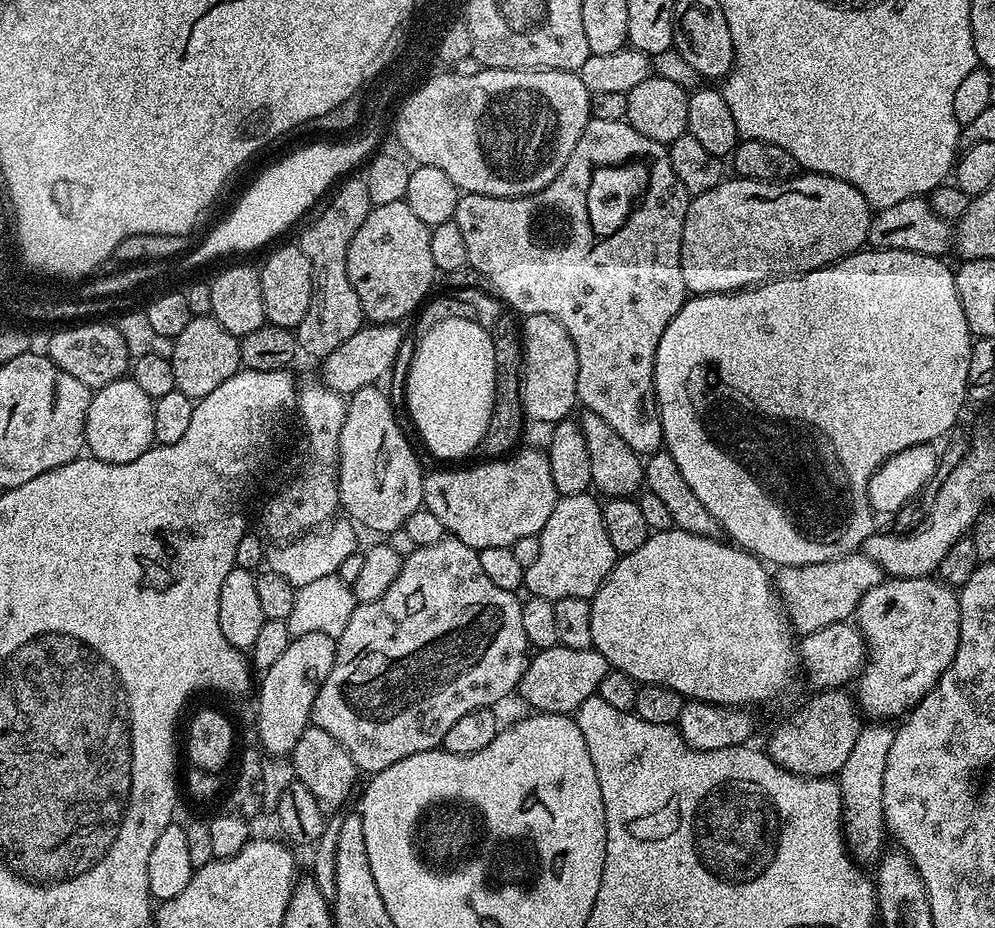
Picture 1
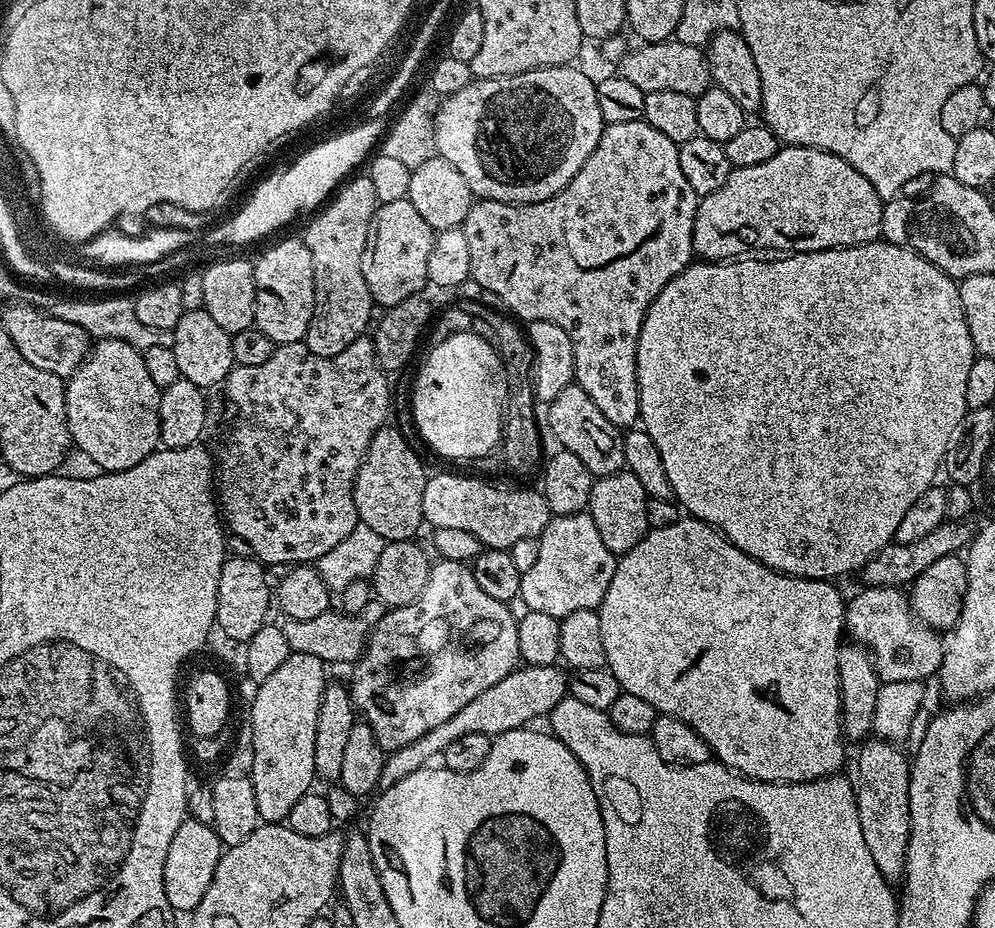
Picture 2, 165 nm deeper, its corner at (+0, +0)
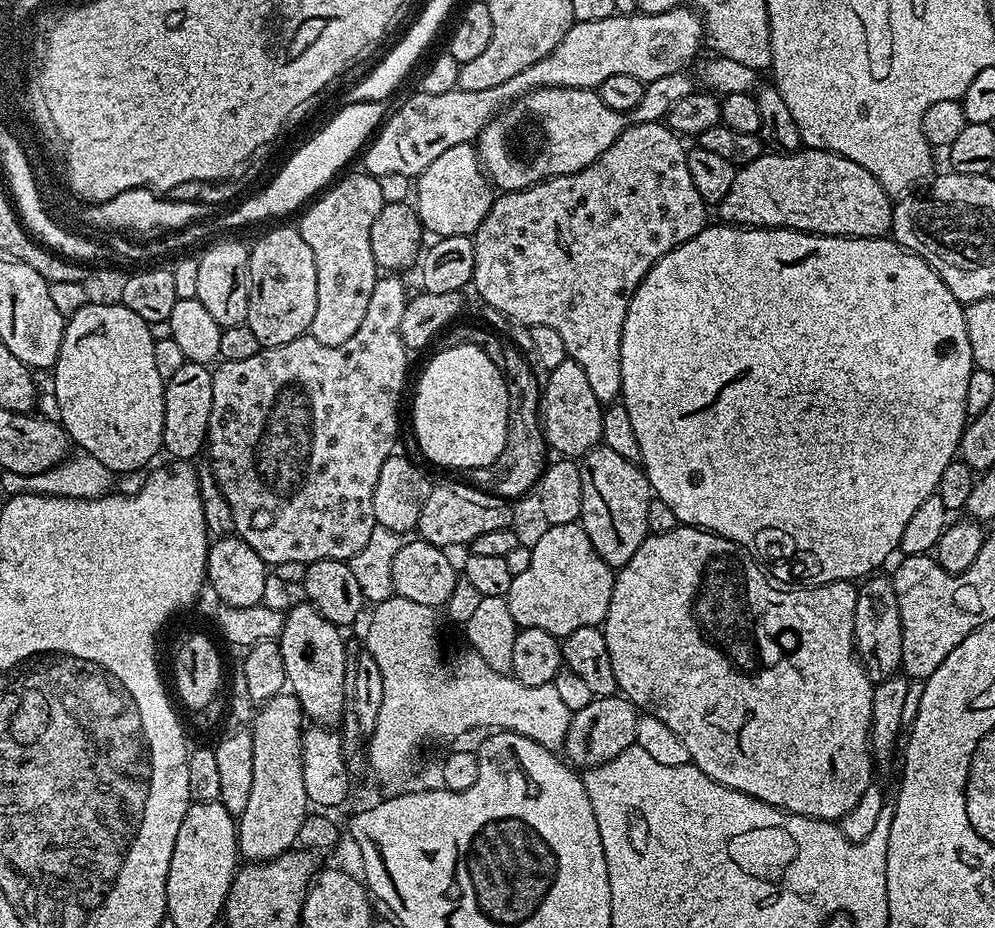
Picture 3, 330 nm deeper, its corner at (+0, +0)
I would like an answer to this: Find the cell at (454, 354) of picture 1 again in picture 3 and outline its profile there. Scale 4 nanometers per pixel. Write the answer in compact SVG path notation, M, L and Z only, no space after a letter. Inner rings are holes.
M463 342L444 348L424 368L416 384L416 401L412 404L412 428L428 460L444 468L481 468L490 466L506 446L508 437L508 391L504 376L481 348Z

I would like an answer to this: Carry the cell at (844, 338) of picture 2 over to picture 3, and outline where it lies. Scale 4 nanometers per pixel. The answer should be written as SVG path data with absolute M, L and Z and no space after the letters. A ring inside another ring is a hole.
M716 222L716 225L714 225L714 226L713 226L713 228L712 228L712 225L711 225L711 226L706 226L706 227L705 227L705 228L703 228L703 230L702 230L702 231L701 231L701 232L699 232L699 234L698 234L698 235L696 235L696 236L695 236L695 237L694 237L694 238L690 238L690 239L689 239L689 240L687 240L687 241L686 241L686 242L682 242L682 246L678 246L678 247L677 247L677 248L675 248L675 249L674 249L674 250L670 250L670 254L666 254L666 255L665 255L665 256L664 256L664 257L662 257L662 259L660 259L660 261L659 261L659 262L657 262L657 263L656 263L656 265L654 265L654 266L653 266L653 268L652 268L652 269L650 269L650 270L649 270L649 272L648 272L648 273L647 273L647 274L646 274L646 278L642 278L642 282L641 282L641 283L640 283L640 285L639 285L639 286L638 286L638 290L634 290L634 294L633 294L633 295L632 295L632 297L631 297L631 298L630 298L630 306L629 306L629 307L628 307L628 309L627 309L627 310L626 310L626 322L625 322L625 323L624 323L624 325L623 325L623 326L622 326L622 346L621 346L621 347L620 347L620 349L621 349L621 350L622 350L622 390L621 390L621 391L620 391L620 394L621 394L621 397L622 397L622 403L623 403L623 404L624 404L624 405L625 405L625 406L626 406L626 414L630 414L630 422L631 422L631 424L633 424L633 425L634 425L634 435L635 435L635 436L636 436L636 437L638 437L638 446L639 446L639 447L640 447L640 459L639 459L639 463L640 463L640 464L641 464L641 465L642 465L642 467L643 467L643 469L644 469L644 474L645 474L645 476L647 476L647 477L648 477L648 484L649 484L649 486L650 486L650 487L651 487L651 488L652 488L652 491L653 491L653 493L654 493L654 496L655 496L655 499L657 499L657 500L661 500L661 501L662 501L662 502L666 502L666 506L670 506L670 510L674 510L674 514L675 514L675 515L676 515L676 517L677 517L677 518L678 518L678 519L680 519L680 522L681 522L681 525L684 525L684 526L691 526L691 527L693 527L693 528L702 528L702 529L704 529L704 531L705 531L705 532L715 532L715 533L716 533L716 535L717 535L717 536L725 536L725 538L727 538L727 540L733 540L733 541L734 541L734 542L735 542L735 544L739 544L739 545L740 545L740 547L741 547L741 548L743 548L743 549L744 549L744 551L745 551L745 552L747 552L747 553L748 553L748 555L749 555L749 556L751 556L751 557L752 557L752 559L753 559L753 560L755 560L755 561L757 561L757 562L759 562L759 563L760 563L760 564L761 564L761 565L763 565L763 567L764 567L764 568L765 568L765 569L766 569L766 572L767 572L767 575L768 575L768 576L769 576L769 577L771 577L771 579L772 579L772 580L773 580L773 581L776 581L776 582L795 582L795 583L796 583L796 584L797 584L797 585L800 585L800 586L815 586L815 585L818 585L818 584L833 584L833 583L834 583L834 582L838 582L838 581L839 581L839 580L846 580L846 581L849 581L849 582L856 582L856 581L859 581L859 580L860 580L860 579L861 579L861 578L867 578L867 577L869 577L869 576L871 576L871 575L873 575L873 573L875 573L875 572L876 572L876 571L877 571L877 570L880 570L880 569L883 569L883 568L880 568L880 567L882 567L882 566L883 566L883 564L884 564L884 563L886 563L886 562L887 562L887 560L888 560L888 559L890 559L890 558L891 558L891 556L892 556L892 551L893 551L893 552L894 552L894 553L895 553L895 552L896 552L896 551L897 551L897 549L899 549L899 547L900 547L900 539L901 539L901 538L902 538L902 530L906 530L906 522L910 522L910 517L911 517L911 516L912 516L912 515L914 515L914 510L918 510L918 506L922 506L922 502L926 502L926 498L930 498L930 497L931 497L931 496L934 496L934 495L936 495L936 487L937 487L937 486L938 486L938 482L939 482L939 481L940 481L940 479L941 479L941 478L942 478L942 470L946 470L946 466L950 466L950 462L951 462L951 461L952 461L952 460L955 460L955 459L957 459L957 456L958 456L958 449L959 449L959 446L960 446L960 439L961 439L961 438L962 438L962 434L963 434L963 433L964 433L964 429L965 429L965 427L966 427L966 417L967 417L967 416L968 416L968 411L967 411L967 410L966 410L966 386L967 386L967 385L968 385L968 384L969 384L969 382L970 382L970 374L971 374L971 373L972 373L972 370L973 370L973 367L974 367L974 365L973 365L973 363L972 363L972 351L971 351L971 350L970 350L970 338L966 338L966 318L965 318L965 317L964 317L964 305L963 305L963 304L961 304L961 303L960 303L960 301L958 301L958 300L956 300L956 299L955 299L955 298L954 298L954 294L950 294L950 290L949 290L949 289L948 289L948 287L947 287L947 286L946 286L946 282L942 282L942 278L941 278L941 277L940 277L940 275L939 275L939 274L937 274L937 272L935 272L935 271L934 271L934 269L933 269L933 268L931 268L931 266L929 266L929 265L928 265L928 264L927 264L927 262L925 262L925 261L924 261L924 260L923 260L923 259L922 259L922 258L921 258L921 257L920 257L920 256L916 256L916 255L915 255L915 254L914 254L914 253L913 253L913 252L910 252L910 251L908 251L908 249L907 249L907 248L904 248L904 247L903 247L903 246L901 246L901 245L900 245L900 244L897 244L897 243L896 243L896 241L895 241L895 240L893 240L893 239L891 239L891 238L873 238L873 237L871 237L871 236L818 236L818 235L815 235L815 234L813 234L813 233L811 233L811 232L796 232L796 231L795 231L795 230L793 230L793 229L792 229L792 228L746 228L746 227L743 227L743 226L737 226L737 225L734 225L734 224L725 224L725 223L723 223L723 222Z

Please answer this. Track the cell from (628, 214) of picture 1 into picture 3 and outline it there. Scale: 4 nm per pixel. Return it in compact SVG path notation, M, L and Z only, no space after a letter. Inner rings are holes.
M629 123L624 133L614 141L607 150L590 166L586 166L581 172L556 176L552 180L543 180L529 188L523 188L517 192L504 192L493 199L486 218L482 218L482 226L472 236L474 246L474 274L471 287L481 296L484 304L494 306L494 310L500 312L501 317L513 316L521 320L525 326L541 324L550 326L550 330L558 330L562 334L564 351L567 359L578 362L582 370L586 370L586 378L590 378L590 387L594 390L594 398L598 398L601 405L607 406L621 399L622 390L622 326L626 322L626 310L630 306L630 298L634 290L646 278L646 274L656 265L670 250L682 246L690 238L694 238L706 227L704 211L706 205L703 198L694 190L694 181L690 178L690 166L686 166L686 144L677 136L667 123L655 124Z

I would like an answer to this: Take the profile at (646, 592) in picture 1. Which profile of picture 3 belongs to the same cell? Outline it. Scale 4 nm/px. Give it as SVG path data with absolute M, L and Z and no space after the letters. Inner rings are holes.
M691 526L675 528L670 530L670 534L658 534L657 536L649 534L645 536L642 546L638 546L638 550L634 550L634 558L630 558L630 562L623 564L615 573L615 577L616 581L612 587L610 606L602 627L606 638L606 646L610 650L610 666L614 666L617 689L627 696L641 713L658 718L658 722L666 722L666 726L670 726L670 730L674 730L674 734L678 734L678 738L682 738L682 746L686 746L689 761L695 764L698 770L702 770L710 778L714 778L714 782L722 782L722 786L730 786L742 794L758 798L775 808L781 808L784 812L793 812L799 816L809 816L815 820L839 822L848 811L857 805L866 788L874 783L874 776L872 776L874 757L869 743L871 738L871 696L874 685L872 679L866 674L864 667L860 665L860 657L856 654L854 606L856 605L858 588L855 583L839 580L833 584L818 584L813 588L808 586L777 586L766 575L765 569L757 561L753 560L739 544L735 544L733 540L727 540L725 536L717 536L715 532L705 532L702 528L693 528Z

